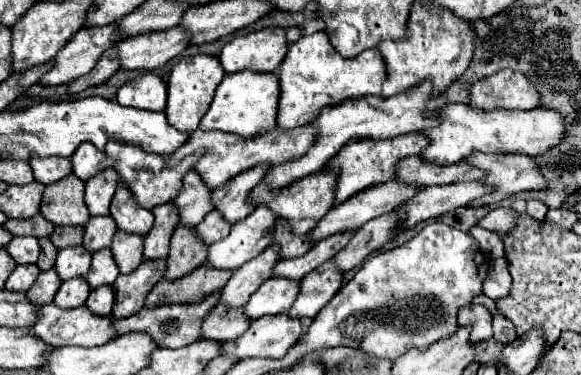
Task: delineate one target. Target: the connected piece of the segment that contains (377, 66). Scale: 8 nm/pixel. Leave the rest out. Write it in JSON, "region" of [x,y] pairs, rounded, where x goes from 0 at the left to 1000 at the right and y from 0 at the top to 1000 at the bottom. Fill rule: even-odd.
{"region":[[[558,83],[516,99],[496,131],[475,200],[482,216],[482,275],[475,328],[482,344],[492,349],[537,323],[558,280],[582,280],[596,264],[613,264],[627,253],[654,253],[657,227],[664,216],[664,184],[651,131],[633,131],[609,157],[592,157],[575,136]]]}

